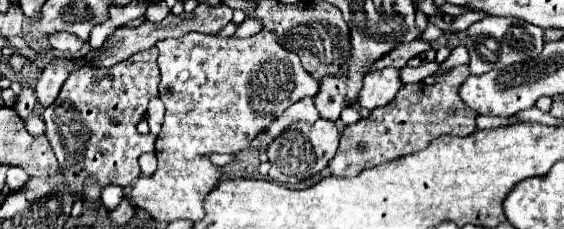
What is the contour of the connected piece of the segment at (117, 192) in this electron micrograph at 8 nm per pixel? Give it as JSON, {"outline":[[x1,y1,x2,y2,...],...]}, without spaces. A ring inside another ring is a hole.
{"outline":[[109,184,107,188,102,189,101,192,101,204,105,206,105,210,115,210,119,206,123,198,123,188,121,186,115,186,115,184]]}

